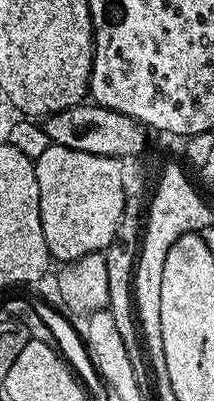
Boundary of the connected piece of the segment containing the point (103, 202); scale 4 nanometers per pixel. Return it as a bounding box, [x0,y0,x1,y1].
[35,145,124,263]

